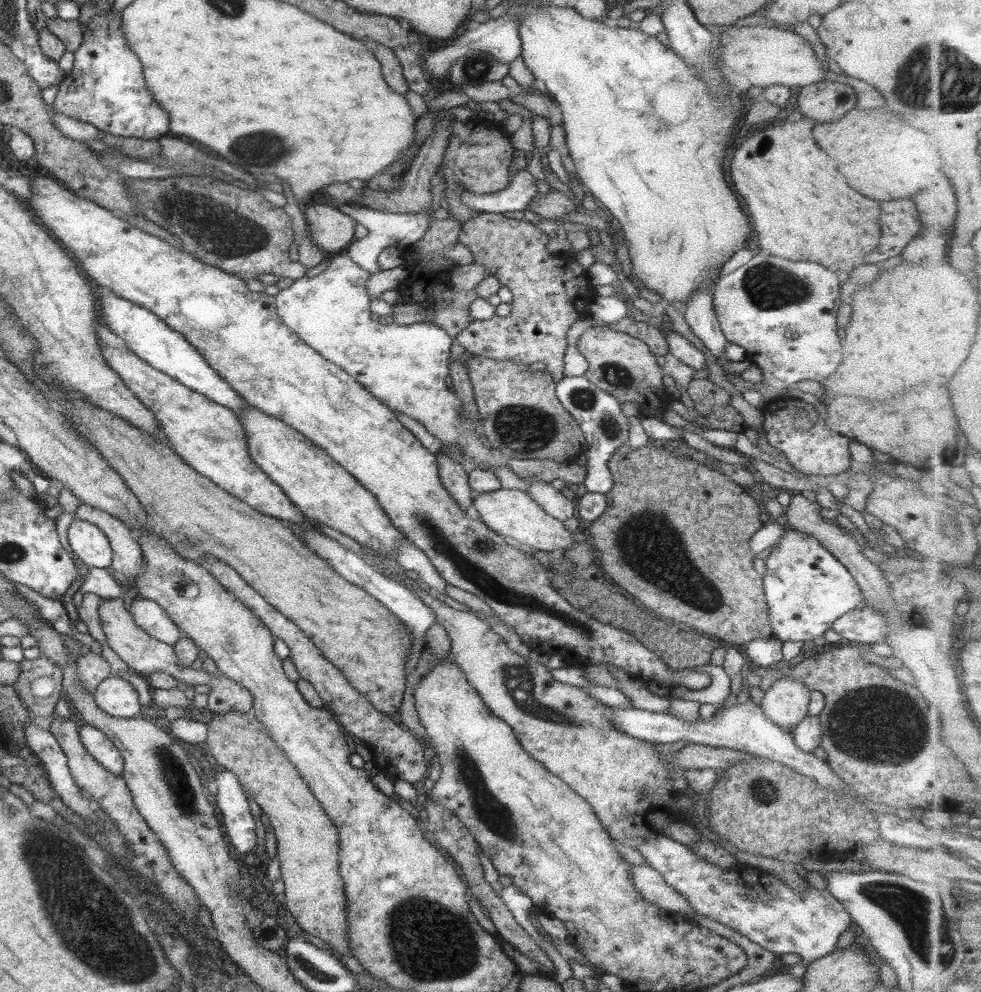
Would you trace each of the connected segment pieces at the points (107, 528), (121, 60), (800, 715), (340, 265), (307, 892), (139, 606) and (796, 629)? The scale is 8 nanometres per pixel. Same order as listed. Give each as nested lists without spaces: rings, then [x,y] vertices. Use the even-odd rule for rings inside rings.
[[[79,502],[73,518],[89,522],[106,536],[112,551],[109,564],[111,570],[122,572],[129,579],[142,571],[144,562],[142,562],[139,545],[135,541],[136,533],[130,531],[117,517]]]
[[[120,13],[93,15],[82,43],[73,52],[73,68],[63,75],[50,105],[56,113],[76,118],[99,131],[143,140],[163,136],[168,130],[167,114],[145,88],[141,63],[130,52],[119,26]]]
[[[781,678],[775,680],[762,694],[758,705],[769,722],[791,731],[808,715],[809,691],[794,678]]]
[[[347,253],[334,256],[318,276],[303,276],[288,288],[279,290],[274,297],[277,316],[297,338],[342,368],[379,403],[417,420],[429,434],[439,438],[443,445],[437,453],[449,455],[466,471],[491,471],[489,466],[508,467],[502,454],[483,445],[485,438],[480,430],[460,416],[461,401],[445,386],[449,359],[455,349],[451,338],[429,323],[397,325],[391,322],[383,326],[371,321],[366,288],[369,276],[349,260]],[[451,447],[462,449],[463,457],[449,451]]]
[[[219,711],[205,723],[205,726],[207,734],[203,749],[207,763],[218,769],[227,770],[237,778],[245,797],[255,801],[273,830],[276,840],[276,857],[281,873],[280,880],[284,887],[285,910],[289,912],[301,930],[321,939],[335,952],[350,956],[352,952],[346,940],[346,896],[337,868],[337,831],[331,821],[325,817],[321,805],[313,798],[305,782],[286,760],[281,750],[273,746],[273,739],[267,736],[264,726],[250,713]]]
[[[135,596],[129,602],[128,613],[137,628],[140,628],[151,638],[172,645],[182,634],[172,624],[169,617],[151,600]]]
[[[785,529],[768,550],[762,583],[770,629],[781,642],[817,638],[832,627],[834,620],[862,602],[862,594],[849,571],[804,532]]]

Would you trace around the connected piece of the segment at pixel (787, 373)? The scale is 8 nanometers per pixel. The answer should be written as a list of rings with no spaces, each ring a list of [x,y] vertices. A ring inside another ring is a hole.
[[[763,250],[731,274],[716,279],[712,287],[712,307],[725,340],[741,346],[747,354],[763,356],[763,364],[773,364],[775,360],[779,364],[777,374],[762,374],[762,381],[758,383],[760,387],[757,391],[761,393],[763,401],[782,397],[784,390],[802,380],[815,380],[819,383],[839,366],[842,346],[841,339],[837,337],[835,316],[842,304],[839,298],[839,284],[839,275],[819,264],[805,260],[791,262],[771,256]]]

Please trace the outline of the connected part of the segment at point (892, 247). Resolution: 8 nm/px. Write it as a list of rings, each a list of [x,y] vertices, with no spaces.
[[[893,200],[881,206],[879,244],[863,259],[864,264],[881,265],[887,258],[900,255],[922,223],[909,200]]]

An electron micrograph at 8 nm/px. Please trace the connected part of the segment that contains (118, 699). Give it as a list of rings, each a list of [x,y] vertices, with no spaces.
[[[116,674],[107,675],[92,692],[103,713],[117,718],[133,718],[139,714],[139,702],[133,686]]]

